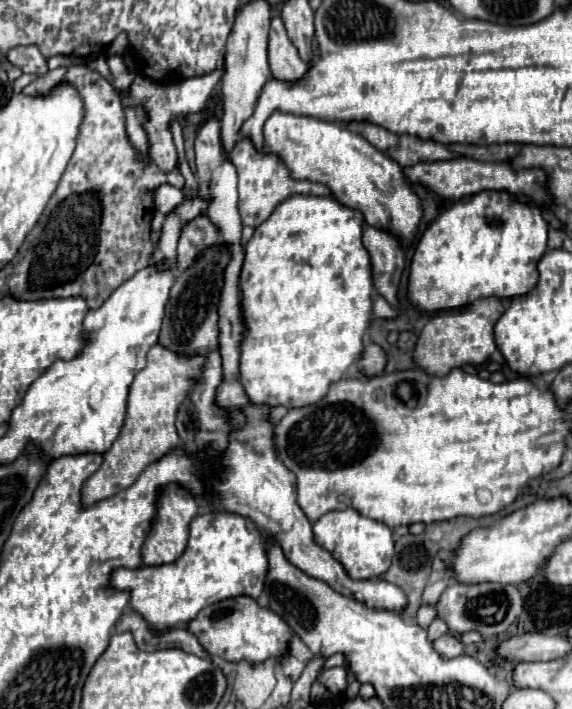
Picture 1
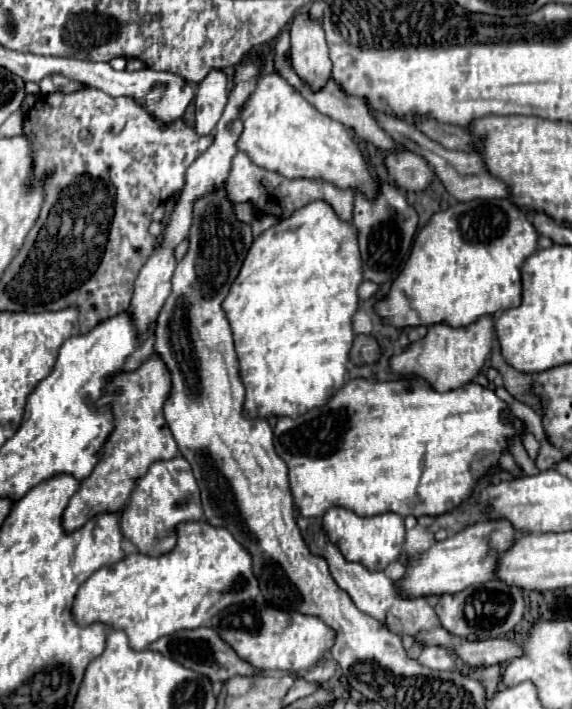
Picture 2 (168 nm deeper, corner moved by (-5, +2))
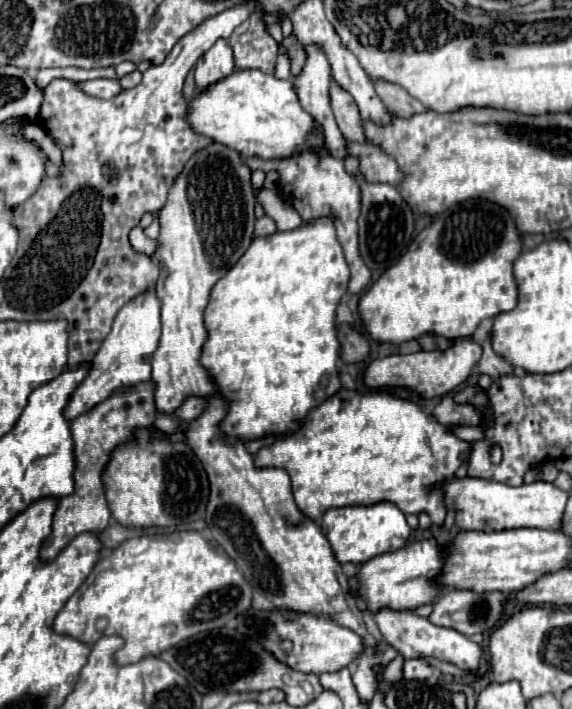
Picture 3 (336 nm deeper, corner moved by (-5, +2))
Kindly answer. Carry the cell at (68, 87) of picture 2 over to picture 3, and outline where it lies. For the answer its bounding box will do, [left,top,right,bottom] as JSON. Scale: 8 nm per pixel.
[75,78,121,98]

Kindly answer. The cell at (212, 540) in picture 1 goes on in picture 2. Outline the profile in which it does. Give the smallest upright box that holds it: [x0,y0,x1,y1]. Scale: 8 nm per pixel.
[71,522,259,650]

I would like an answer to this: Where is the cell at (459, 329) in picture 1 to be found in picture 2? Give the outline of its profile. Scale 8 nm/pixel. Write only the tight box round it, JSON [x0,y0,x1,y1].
[389,316,493,392]

